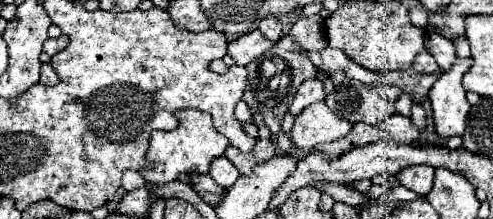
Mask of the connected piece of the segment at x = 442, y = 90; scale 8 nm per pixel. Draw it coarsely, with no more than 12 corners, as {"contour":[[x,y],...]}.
{"contour":[[457,59],[429,91],[441,139],[463,137],[471,105]]}

